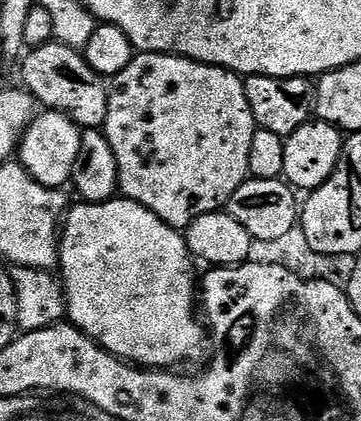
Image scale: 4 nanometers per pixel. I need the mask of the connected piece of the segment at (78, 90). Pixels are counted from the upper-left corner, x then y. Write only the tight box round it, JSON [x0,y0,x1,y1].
[22,42,109,129]

